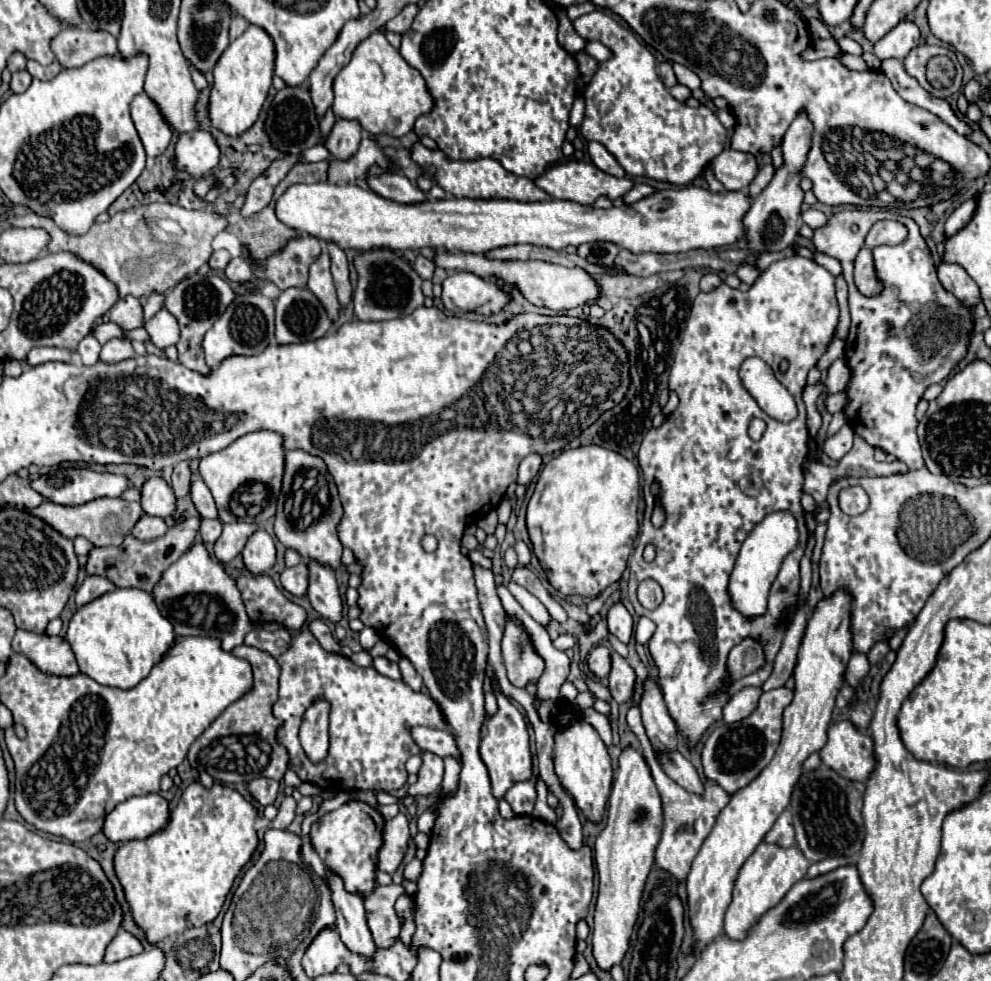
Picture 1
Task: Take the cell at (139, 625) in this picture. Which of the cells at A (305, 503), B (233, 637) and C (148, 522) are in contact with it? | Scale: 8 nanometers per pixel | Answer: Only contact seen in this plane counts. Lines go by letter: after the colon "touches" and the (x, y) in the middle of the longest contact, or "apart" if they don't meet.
A: apart
B: touches (161, 614)
C: apart

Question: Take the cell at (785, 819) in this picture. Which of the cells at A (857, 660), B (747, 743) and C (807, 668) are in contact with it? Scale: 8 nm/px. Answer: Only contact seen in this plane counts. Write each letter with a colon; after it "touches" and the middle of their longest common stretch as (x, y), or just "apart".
A: apart
B: apart
C: touches (773, 823)

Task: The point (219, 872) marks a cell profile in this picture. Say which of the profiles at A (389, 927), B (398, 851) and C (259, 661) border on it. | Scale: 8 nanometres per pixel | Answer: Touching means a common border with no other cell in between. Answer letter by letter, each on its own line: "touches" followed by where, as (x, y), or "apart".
A: apart
B: apart
C: touches (221, 782)

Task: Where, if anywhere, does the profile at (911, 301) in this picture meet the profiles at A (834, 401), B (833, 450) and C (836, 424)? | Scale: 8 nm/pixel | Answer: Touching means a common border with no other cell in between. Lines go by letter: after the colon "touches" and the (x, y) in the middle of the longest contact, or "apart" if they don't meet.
A: touches (847, 399)
B: touches (852, 429)
C: touches (846, 417)

